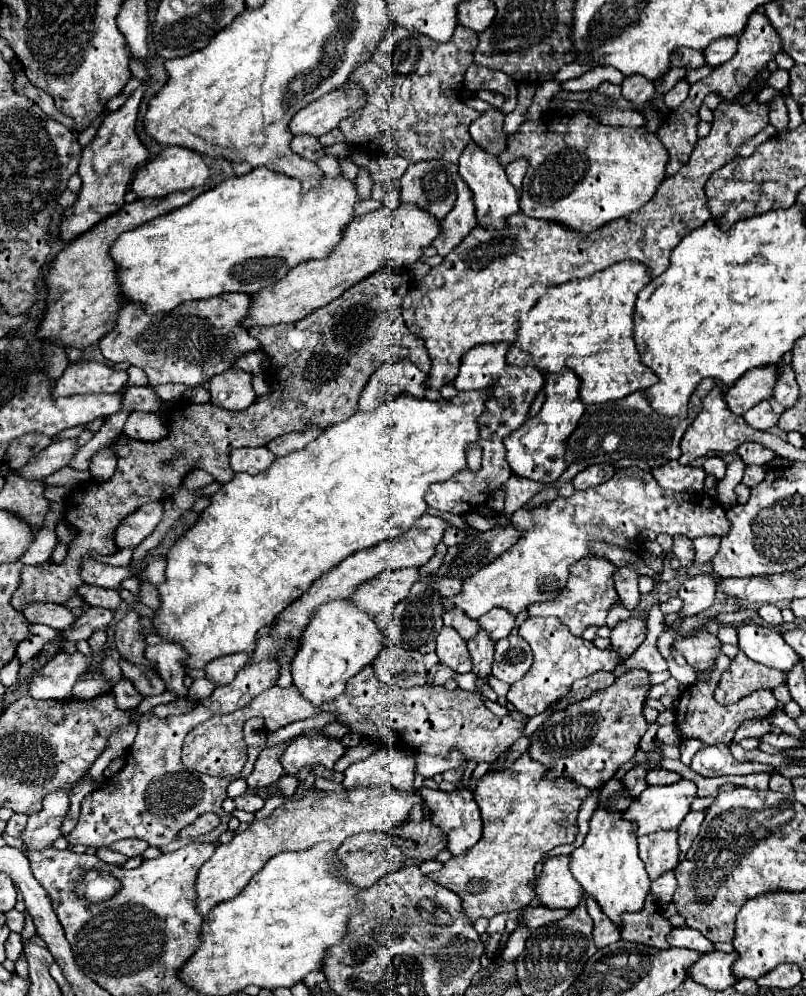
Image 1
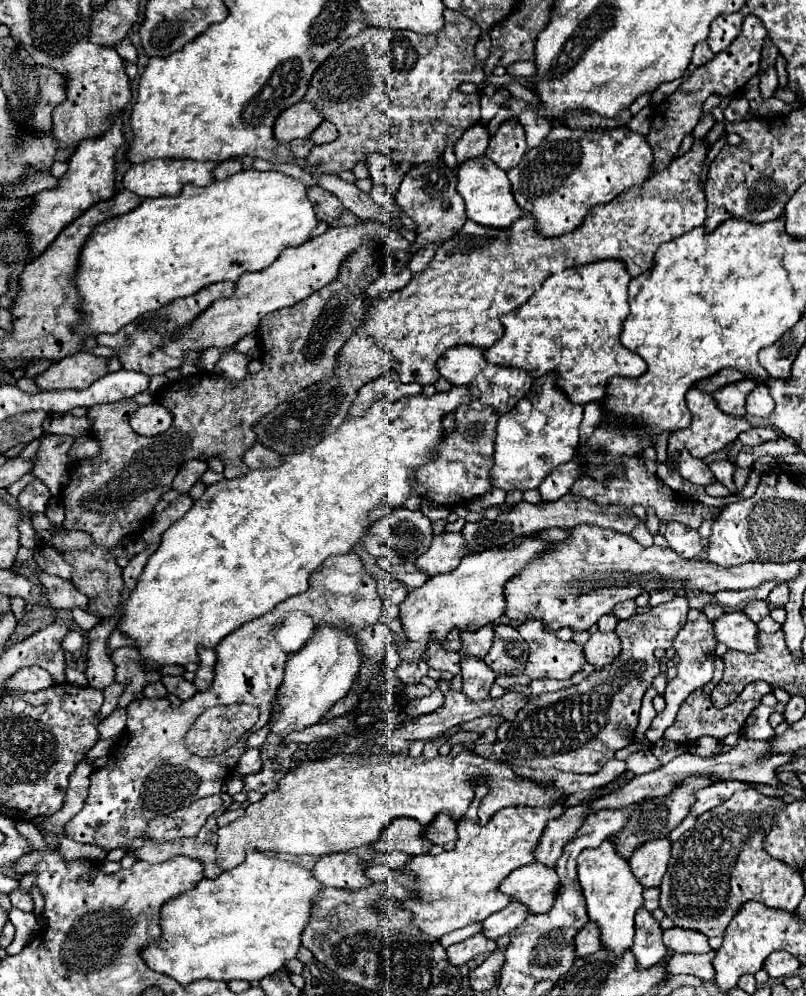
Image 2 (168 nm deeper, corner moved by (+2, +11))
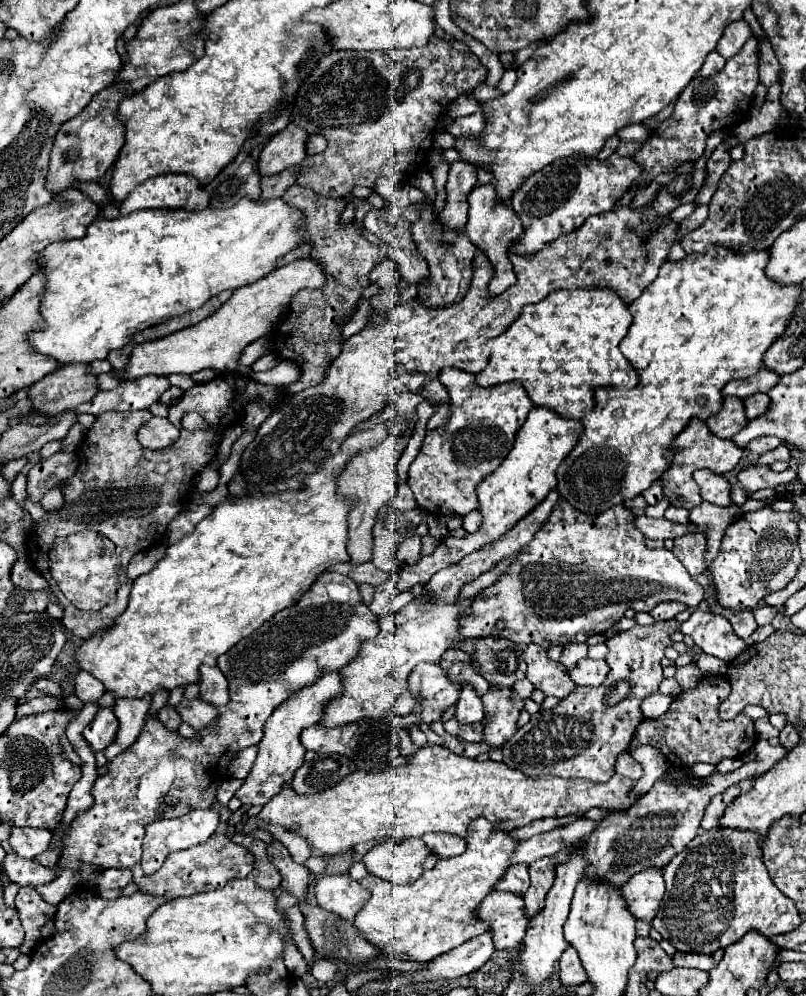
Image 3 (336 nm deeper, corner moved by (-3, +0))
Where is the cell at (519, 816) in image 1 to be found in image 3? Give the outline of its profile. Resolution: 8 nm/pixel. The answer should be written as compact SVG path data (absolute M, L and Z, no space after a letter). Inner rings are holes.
M480 816L469 826L466 851L460 857L440 859L412 885L394 885L366 875L360 885L370 891L370 899L352 921L362 939L370 941L388 959L422 963L482 935L488 925L474 917L474 909L508 869L508 859L518 845L508 833L495 829L496 825Z

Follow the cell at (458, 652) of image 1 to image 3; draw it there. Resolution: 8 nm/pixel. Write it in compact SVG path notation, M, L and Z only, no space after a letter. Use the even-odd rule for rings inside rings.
M422 663L418 671L408 677L408 691L420 705L412 715L426 725L440 721L442 713L458 701L460 687L452 685L446 677L448 675L434 663Z

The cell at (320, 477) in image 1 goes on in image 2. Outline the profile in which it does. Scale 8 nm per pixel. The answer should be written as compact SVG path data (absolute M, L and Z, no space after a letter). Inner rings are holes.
M453 386L447 392L436 392L432 396L425 396L422 393L403 397L397 402L385 402L385 400L377 400L377 404L373 404L369 408L369 412L365 412L365 416L347 416L345 422L329 436L325 436L319 444L315 444L313 448L299 452L299 454L289 454L289 456L281 456L281 464L277 468L261 468L261 470L249 470L245 476L237 478L237 480L219 480L213 486L209 486L205 490L205 494L191 506L191 510L177 520L171 528L167 528L163 532L161 544L159 548L149 556L145 570L141 574L141 578L137 580L135 590L131 592L129 602L125 602L125 610L123 616L119 620L119 630L133 638L137 642L137 648L145 660L145 664L151 666L167 666L167 664L179 664L185 666L189 662L197 662L197 648L199 644L207 646L207 648L215 648L227 634L231 634L233 630L237 630L239 626L243 626L245 622L251 622L255 618L261 618L263 614L271 612L279 602L301 594L307 590L307 582L309 576L319 568L319 564L323 564L329 556L339 556L339 554L347 554L353 550L353 546L359 542L359 538L363 536L363 532L369 528L371 522L371 512L375 508L383 506L383 498L389 498L389 508L403 508L405 500L409 498L409 494L413 492L413 484L415 484L415 472L433 462L435 460L435 450L437 444L441 444L443 440L443 418L445 414L453 412L458 406L470 402L469 390L465 386Z

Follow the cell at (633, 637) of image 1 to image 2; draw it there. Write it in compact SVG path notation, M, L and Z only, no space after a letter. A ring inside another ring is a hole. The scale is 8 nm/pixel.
M595 632L585 644L585 658L595 666L609 666L621 652L617 632Z

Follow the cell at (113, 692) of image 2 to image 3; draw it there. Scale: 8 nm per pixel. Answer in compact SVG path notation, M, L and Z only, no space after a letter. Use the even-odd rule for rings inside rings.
M106 707L102 709L96 719L82 731L82 737L84 741L90 745L90 749L94 753L98 751L104 751L116 737L116 731L118 731L118 719L112 711L112 707Z

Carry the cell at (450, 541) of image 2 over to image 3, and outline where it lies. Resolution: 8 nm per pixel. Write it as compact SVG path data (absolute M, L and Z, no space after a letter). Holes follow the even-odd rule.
M534 407L528 413L526 423L520 427L514 449L508 453L504 463L476 487L478 511L482 513L480 529L462 538L446 537L432 555L423 556L412 566L401 567L396 574L397 588L402 592L410 590L417 583L426 585L430 577L440 569L454 565L472 551L484 547L486 543L492 543L494 539L502 537L508 529L512 529L522 517L526 517L536 505L540 505L546 499L546 495L556 487L556 469L562 463L562 459L572 451L572 447L578 443L580 435L582 435L580 421L562 419L556 413L546 411L544 407Z

